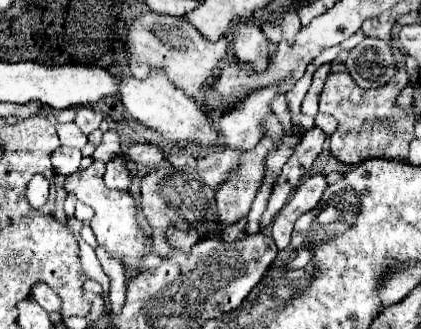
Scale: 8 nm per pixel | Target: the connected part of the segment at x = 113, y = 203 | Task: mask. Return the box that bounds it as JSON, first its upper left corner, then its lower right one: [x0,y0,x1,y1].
[66,160,150,270]

